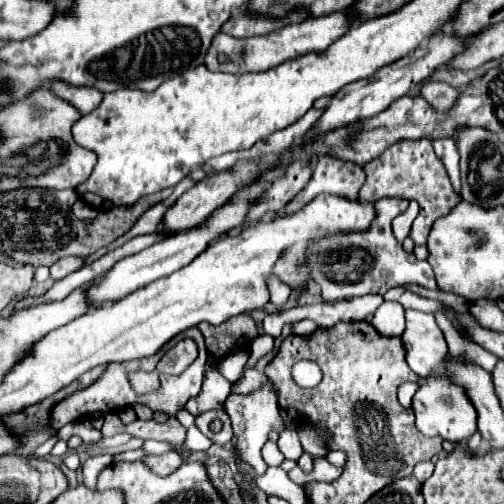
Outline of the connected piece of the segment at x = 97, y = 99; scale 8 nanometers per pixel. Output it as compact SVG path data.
M51 83L49 87L55 95L63 97L65 101L73 103L81 113L89 113L95 109L95 105L101 103L101 97L103 93L95 87L71 87L71 85L65 85L65 83Z

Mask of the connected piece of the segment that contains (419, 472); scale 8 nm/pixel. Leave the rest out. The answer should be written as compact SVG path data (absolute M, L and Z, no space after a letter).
M421 461L421 463L417 463L417 465L415 465L413 475L423 483L423 481L433 473L433 467L435 467L435 465L433 465L431 461Z

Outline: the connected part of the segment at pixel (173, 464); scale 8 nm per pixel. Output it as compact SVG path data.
M175 451L163 453L163 455L147 455L141 461L147 465L149 471L153 471L155 475L161 475L161 477L173 473L183 463Z

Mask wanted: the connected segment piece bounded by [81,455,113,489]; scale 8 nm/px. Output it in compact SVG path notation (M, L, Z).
M99 455L99 457L89 457L83 467L81 467L81 475L83 475L83 485L87 485L89 489L95 489L97 487L97 477L99 473L113 463L113 457L111 455Z

